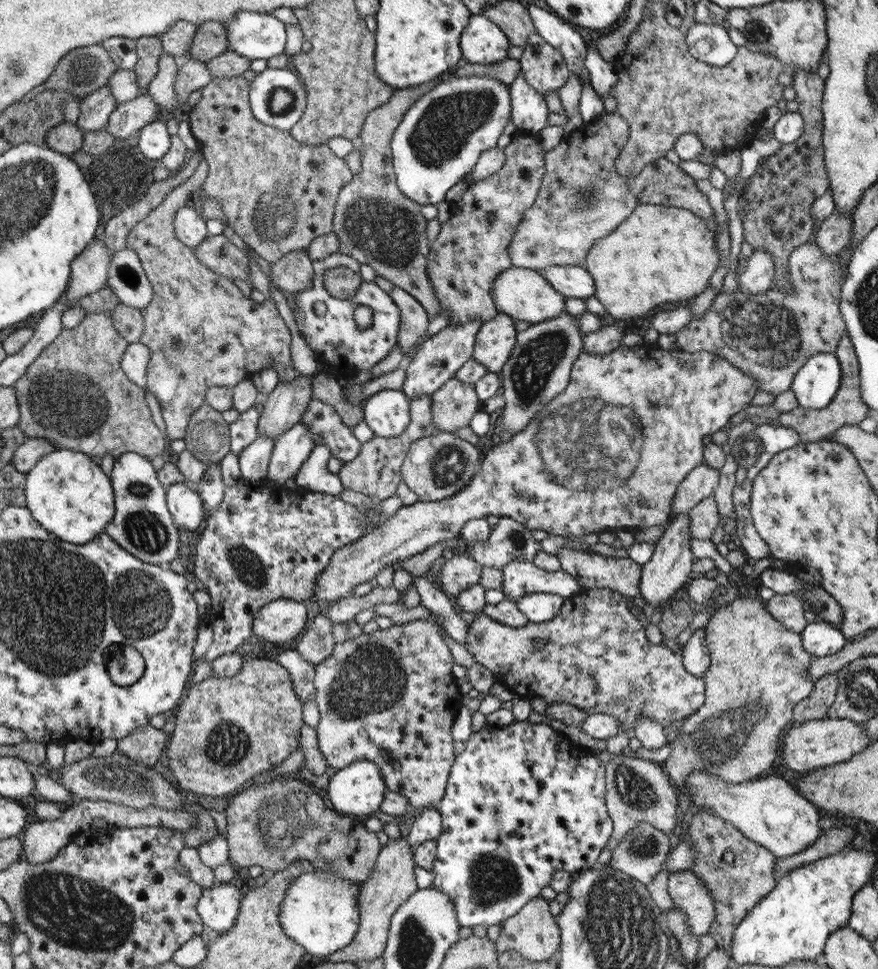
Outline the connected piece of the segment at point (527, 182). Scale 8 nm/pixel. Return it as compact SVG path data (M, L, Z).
M515 136L503 152L503 168L467 186L461 200L451 204L453 210L449 222L441 224L441 232L431 242L433 250L429 252L427 270L441 304L445 304L445 310L453 312L451 324L469 318L483 318L483 322L487 322L499 314L499 308L495 306L497 300L493 296L493 282L513 266L509 246L525 218L525 212L531 210L539 198L541 180L545 176L541 144L533 138Z

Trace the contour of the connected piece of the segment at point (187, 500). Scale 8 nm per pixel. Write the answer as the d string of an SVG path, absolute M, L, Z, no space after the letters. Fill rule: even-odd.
M173 484L173 486L169 486L169 496L167 498L169 498L169 512L173 512L173 520L179 526L183 526L189 532L195 532L203 524L203 518L205 518L205 514L203 514L203 502L201 502L201 498L199 498L199 494L195 492L193 486Z

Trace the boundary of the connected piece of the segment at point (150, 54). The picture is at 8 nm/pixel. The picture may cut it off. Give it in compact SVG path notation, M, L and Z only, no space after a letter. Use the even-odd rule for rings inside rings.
M147 36L137 40L137 64L133 68L135 74L141 74L141 94L147 92L147 84L153 82L159 70L159 58L165 54L161 40L157 36Z

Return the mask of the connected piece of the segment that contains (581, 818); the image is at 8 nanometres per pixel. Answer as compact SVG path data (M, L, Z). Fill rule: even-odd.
M525 720L525 722L513 722L505 728L501 728L501 726L499 728L497 726L481 728L465 742L463 752L457 756L457 762L453 764L453 772L449 776L445 796L439 800L439 804L435 808L441 816L443 830L435 840L437 854L435 854L435 864L429 870L433 874L433 880L429 882L429 890L441 892L449 898L459 928L473 930L475 926L483 926L483 928L503 926L507 920L513 920L513 916L517 916L517 912L521 912L521 908L525 908L525 904L529 904L533 898L539 898L543 888L549 888L549 884L553 884L555 872L569 872L575 876L577 872L587 870L589 866L595 866L593 862L597 860L601 848L609 840L609 834L613 834L613 820L611 820L611 816L607 816L609 812L605 812L607 804L603 804L603 792L605 792L605 762L597 760L589 752L585 754L581 750L569 750L569 742L565 738L561 738L547 724L529 724Z

